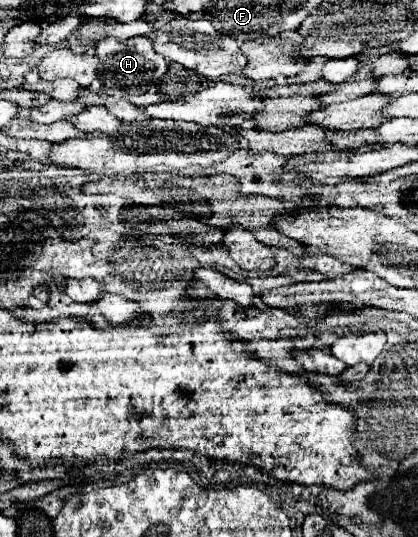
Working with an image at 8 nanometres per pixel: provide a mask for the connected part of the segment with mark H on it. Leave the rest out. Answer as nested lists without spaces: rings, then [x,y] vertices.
[[[106,37],[96,43],[96,57],[98,57],[98,77],[104,87],[132,87],[132,85],[146,85],[158,83],[166,75],[166,61],[152,49],[152,41],[148,37],[130,37],[126,41],[118,41],[114,37]]]

